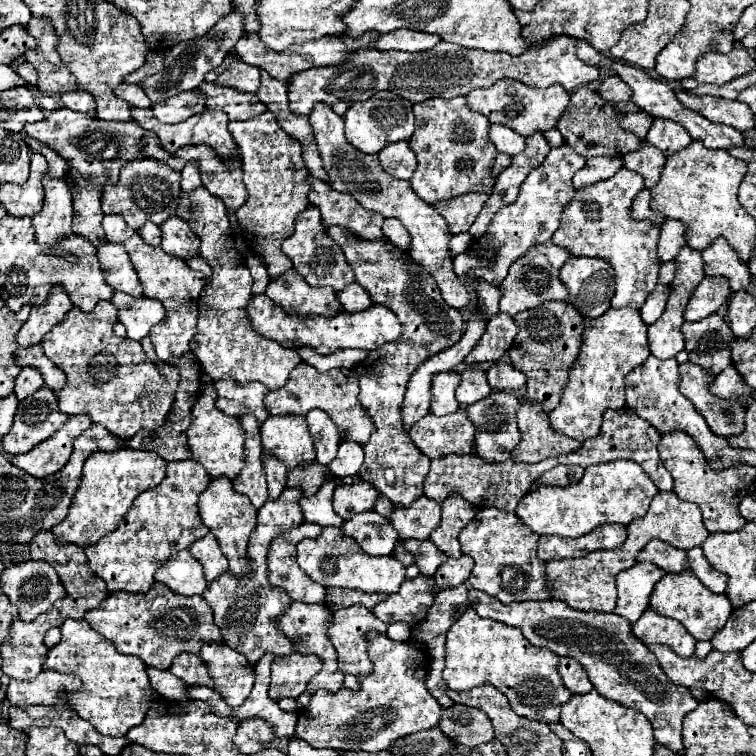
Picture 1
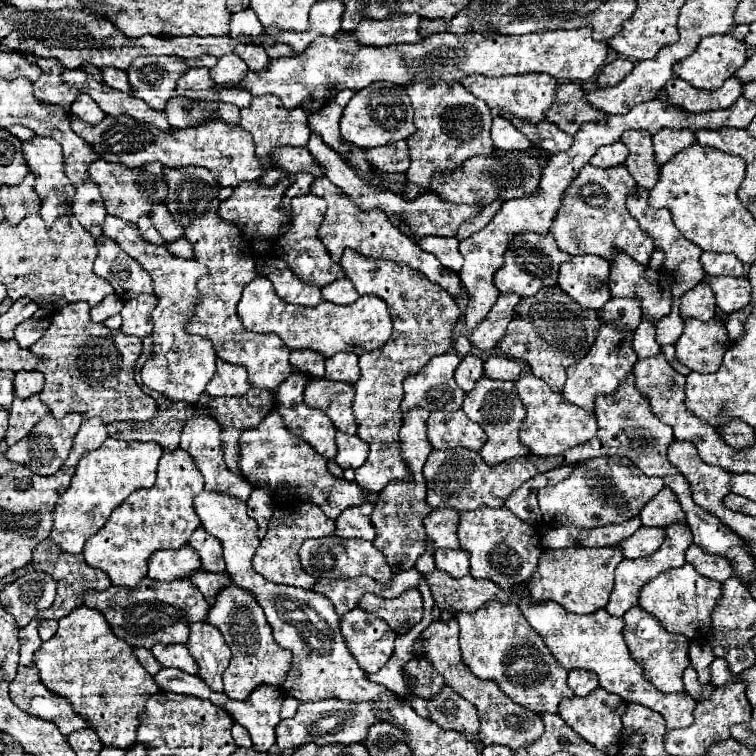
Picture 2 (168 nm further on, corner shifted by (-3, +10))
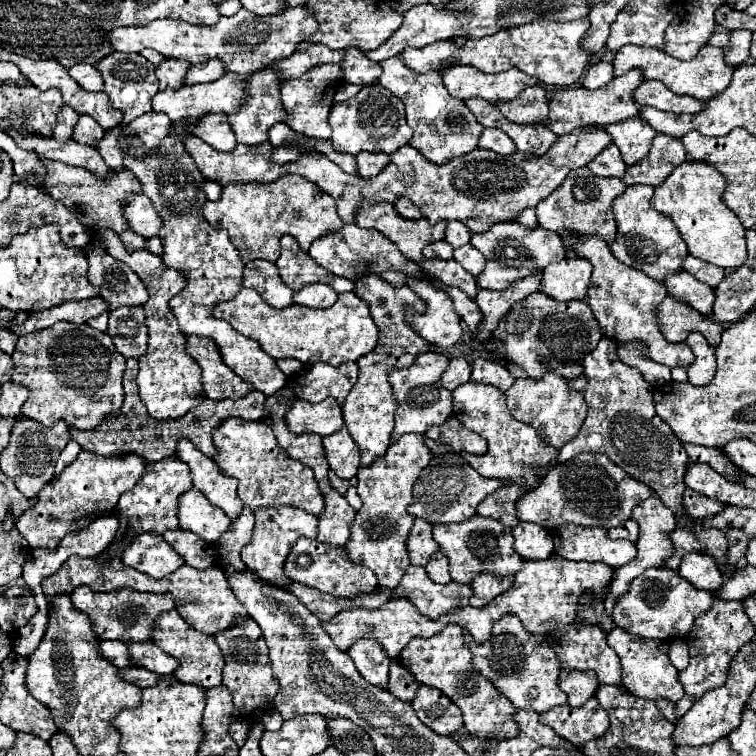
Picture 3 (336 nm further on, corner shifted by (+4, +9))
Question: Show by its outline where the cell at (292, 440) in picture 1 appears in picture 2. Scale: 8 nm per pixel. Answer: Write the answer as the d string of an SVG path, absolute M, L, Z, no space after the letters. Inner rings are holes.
M277 410L267 414L259 426L245 430L239 436L239 470L241 474L255 486L269 490L274 498L275 490L289 488L301 498L309 498L313 504L317 504L327 518L337 518L345 508L361 506L363 500L363 488L357 482L347 482L335 478L327 470L327 460L319 456L311 446L305 442L299 442L293 434L287 434L287 428L283 426L283 420L279 418Z

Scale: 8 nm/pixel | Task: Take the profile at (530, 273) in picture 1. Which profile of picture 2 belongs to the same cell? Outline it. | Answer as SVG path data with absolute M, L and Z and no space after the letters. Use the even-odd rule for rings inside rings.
M521 232L513 236L509 250L505 252L503 266L495 272L495 286L499 292L515 292L519 296L533 296L539 288L555 286L557 284L557 270L563 262L567 262L571 256L557 248L557 242L551 234L533 234L533 232Z

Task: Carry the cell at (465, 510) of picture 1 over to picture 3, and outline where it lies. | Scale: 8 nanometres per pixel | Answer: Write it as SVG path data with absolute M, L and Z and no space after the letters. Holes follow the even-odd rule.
M424 519L414 521L412 531L408 535L408 555L410 555L410 561L414 565L424 567L428 563L430 555L440 549L432 537L432 529L434 529L434 525L424 521Z

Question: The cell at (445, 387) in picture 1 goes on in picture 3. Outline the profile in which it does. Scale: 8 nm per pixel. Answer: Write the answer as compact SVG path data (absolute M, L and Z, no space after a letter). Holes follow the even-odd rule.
M426 351L426 353L420 353L408 369L394 369L390 373L388 381L392 383L394 397L398 399L392 443L404 433L424 433L428 425L444 423L452 415L452 393L444 389L440 383L440 377L446 371L448 363L450 359L446 353Z

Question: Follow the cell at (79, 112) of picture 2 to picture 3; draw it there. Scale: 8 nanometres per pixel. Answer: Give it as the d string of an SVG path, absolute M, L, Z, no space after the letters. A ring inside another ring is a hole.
M80 115L78 117L78 123L74 127L74 139L78 143L84 143L84 145L94 145L100 137L104 135L104 129L96 123L96 119L92 119L90 115Z

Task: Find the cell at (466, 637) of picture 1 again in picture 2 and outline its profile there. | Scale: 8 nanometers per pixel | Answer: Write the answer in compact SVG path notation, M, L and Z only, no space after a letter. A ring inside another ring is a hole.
M513 596L509 602L491 600L475 614L459 614L457 622L461 626L459 646L463 652L463 662L477 678L497 682L497 686L517 704L535 714L555 714L563 698L575 696L573 690L567 688L567 672L559 666L559 662L555 662L543 638L539 638L539 634L521 614L517 596Z

